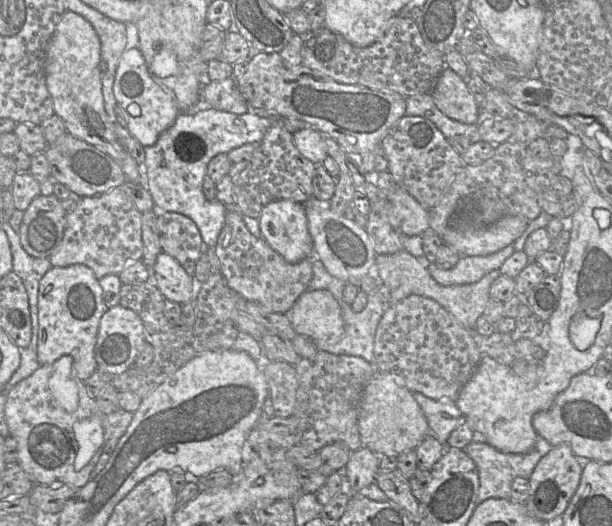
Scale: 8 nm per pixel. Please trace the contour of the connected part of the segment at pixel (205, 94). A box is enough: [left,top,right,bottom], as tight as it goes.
[201,77,249,114]

